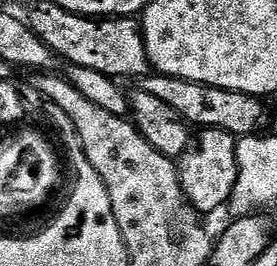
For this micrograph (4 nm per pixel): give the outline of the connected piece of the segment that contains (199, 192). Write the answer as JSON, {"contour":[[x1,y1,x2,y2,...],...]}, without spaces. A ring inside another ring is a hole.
{"contour":[[204,128,203,133,194,138,193,144,182,157,178,158,179,182,183,185,183,194,190,201,195,212,200,215,221,210,233,195,234,185,239,173,240,146,236,134,223,129]]}

